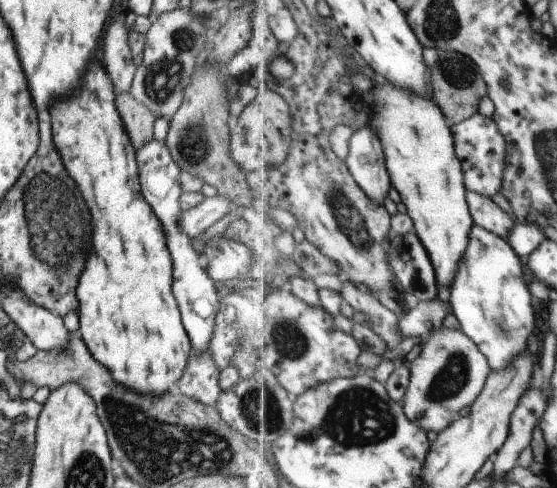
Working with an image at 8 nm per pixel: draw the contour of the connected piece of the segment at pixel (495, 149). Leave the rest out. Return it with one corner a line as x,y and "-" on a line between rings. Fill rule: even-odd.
478,112
474,117
455,124
452,130
459,158
462,159
466,170
467,189
491,198
498,196
503,192
503,185
506,184
506,172
510,158
507,139
499,129
498,122
495,118
485,117

